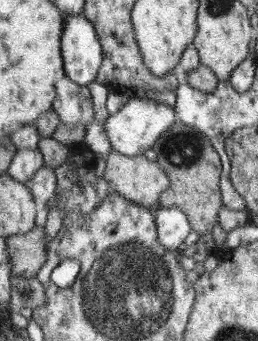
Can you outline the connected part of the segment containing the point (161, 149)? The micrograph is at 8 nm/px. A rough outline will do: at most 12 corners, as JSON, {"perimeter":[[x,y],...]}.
{"perimeter":[[178,120],[151,151],[171,177],[159,208],[193,230],[218,223],[220,161],[198,128]]}

